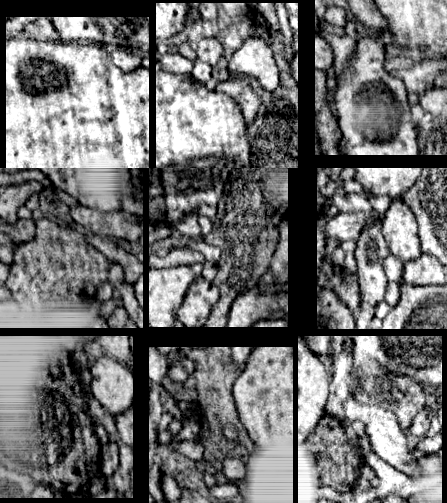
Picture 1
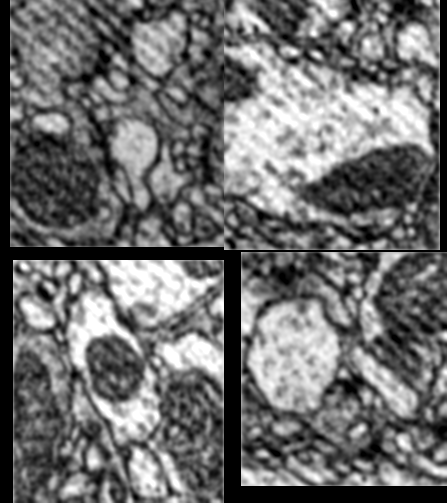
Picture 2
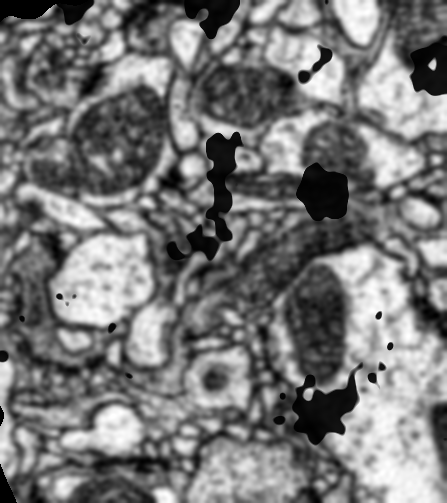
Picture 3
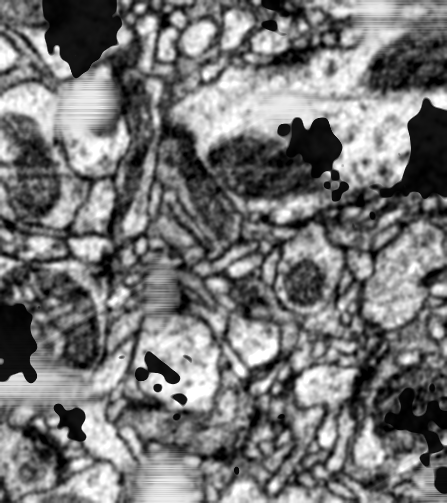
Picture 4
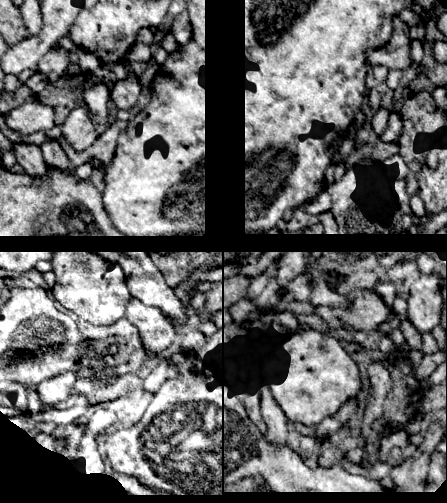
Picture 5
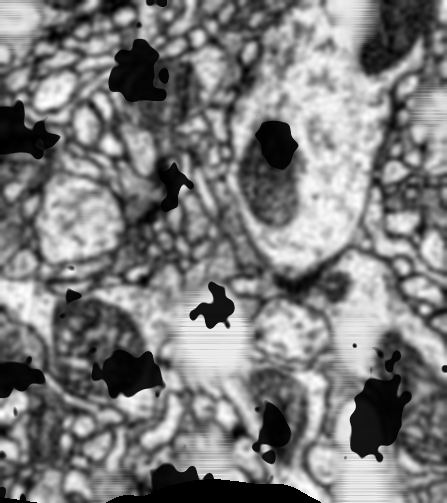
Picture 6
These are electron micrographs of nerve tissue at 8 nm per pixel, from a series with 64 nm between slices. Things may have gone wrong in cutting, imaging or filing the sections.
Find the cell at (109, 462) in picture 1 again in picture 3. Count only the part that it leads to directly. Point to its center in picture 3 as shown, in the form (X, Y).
(118, 432)

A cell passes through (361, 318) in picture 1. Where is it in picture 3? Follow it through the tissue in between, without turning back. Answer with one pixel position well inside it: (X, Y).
(243, 193)

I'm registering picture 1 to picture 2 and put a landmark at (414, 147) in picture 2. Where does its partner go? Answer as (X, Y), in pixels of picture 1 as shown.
(238, 154)

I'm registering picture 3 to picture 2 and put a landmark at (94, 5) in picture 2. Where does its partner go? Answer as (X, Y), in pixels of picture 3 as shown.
(266, 426)

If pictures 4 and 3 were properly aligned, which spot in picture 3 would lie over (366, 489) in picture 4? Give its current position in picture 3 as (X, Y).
(30, 494)

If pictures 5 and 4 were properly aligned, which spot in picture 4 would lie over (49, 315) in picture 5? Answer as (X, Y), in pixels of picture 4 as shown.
(42, 123)

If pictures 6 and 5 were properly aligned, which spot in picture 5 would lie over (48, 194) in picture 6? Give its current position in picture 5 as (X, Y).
(347, 382)

